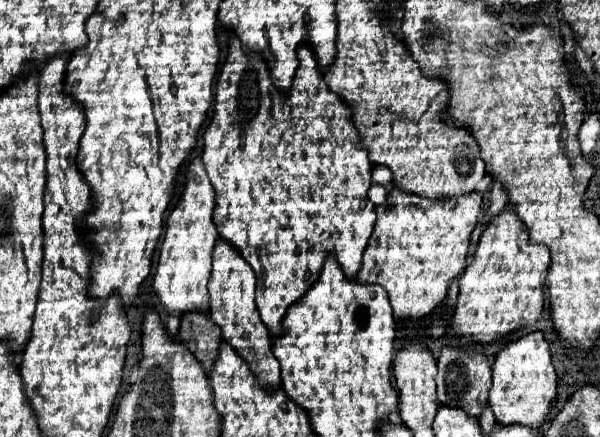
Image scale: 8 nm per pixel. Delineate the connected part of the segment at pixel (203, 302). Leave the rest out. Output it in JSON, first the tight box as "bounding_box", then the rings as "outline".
{"bounding_box":[154,159,218,317],"outline":[[[194,159],[188,165],[184,193],[166,221],[166,233],[160,247],[160,259],[154,275],[154,293],[160,297],[162,307],[170,315],[182,317],[184,313],[198,311],[210,313],[208,279],[212,271],[212,251],[218,241],[218,233],[212,221],[214,211],[214,187],[206,177],[202,159]]]}

